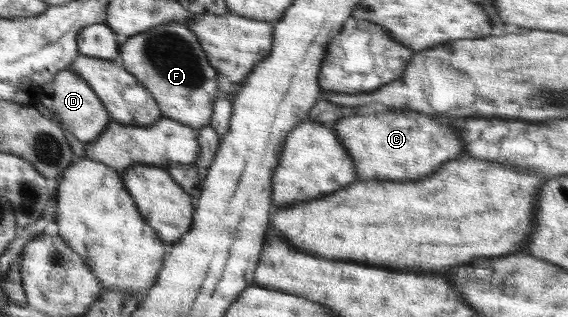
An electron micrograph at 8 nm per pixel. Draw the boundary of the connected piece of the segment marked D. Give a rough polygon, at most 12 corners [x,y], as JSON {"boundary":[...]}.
{"boundary":[[70,67],[38,101],[85,145],[112,123],[102,100]]}

